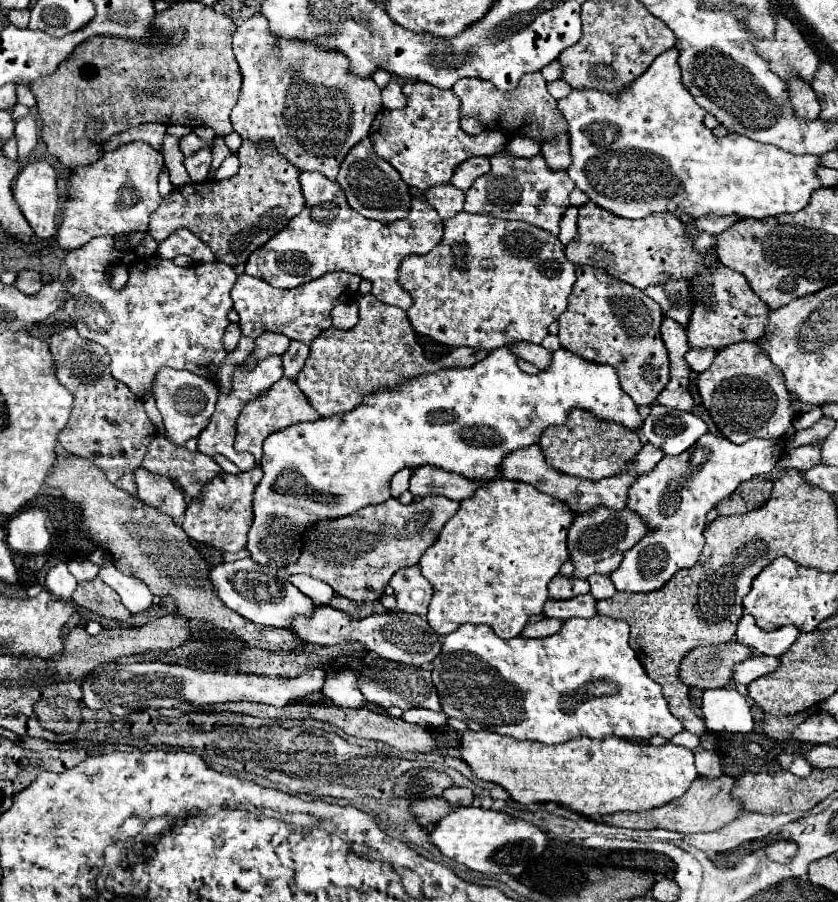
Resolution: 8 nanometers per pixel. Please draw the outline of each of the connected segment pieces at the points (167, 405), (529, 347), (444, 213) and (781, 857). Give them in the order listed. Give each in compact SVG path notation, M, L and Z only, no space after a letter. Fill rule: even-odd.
M163 368L155 376L153 396L157 400L157 408L159 408L161 416L163 416L165 436L171 442L175 442L177 446L185 446L185 442L189 438L197 438L199 432L207 426L207 422L209 422L209 418L211 418L211 414L215 410L219 390L211 380L207 380L203 376L197 376L193 372Z
M513 342L509 344L511 352L515 352L519 358L535 364L539 370L547 368L547 362L551 360L551 352L545 350L543 346L539 344L531 344L531 342Z
M451 184L433 186L431 190L427 190L423 194L431 202L431 206L441 214L443 220L459 214L463 210L463 204L465 204L465 192L457 190Z
M781 840L781 842L775 842L775 844L767 846L765 852L767 852L767 858L771 858L775 862L789 862L797 854L797 844Z

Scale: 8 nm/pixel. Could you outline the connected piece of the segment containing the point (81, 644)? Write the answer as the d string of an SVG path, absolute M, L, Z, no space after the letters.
M179 612L153 618L149 624L145 624L141 628L105 628L97 636L87 634L83 628L73 628L71 634L67 636L67 640L63 640L65 642L63 644L65 646L63 654L59 654L59 656L53 658L55 660L55 678L53 678L53 682L67 680L69 676L73 676L73 678L85 676L99 662L111 662L111 660L117 660L117 658L123 658L123 656L143 654L147 650L169 650L169 648L177 648L189 636L191 636L189 620L185 616L181 616Z

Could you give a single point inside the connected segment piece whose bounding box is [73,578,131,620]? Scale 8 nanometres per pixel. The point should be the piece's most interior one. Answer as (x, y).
(98, 597)

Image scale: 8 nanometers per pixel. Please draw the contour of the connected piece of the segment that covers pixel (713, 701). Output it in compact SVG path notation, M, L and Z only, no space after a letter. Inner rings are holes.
M731 688L703 692L703 720L711 732L751 732L753 716L745 696Z

